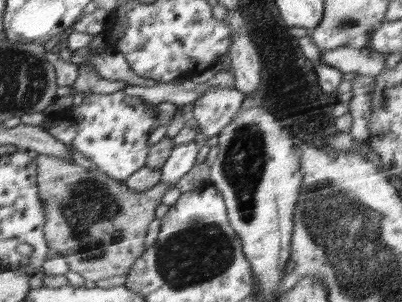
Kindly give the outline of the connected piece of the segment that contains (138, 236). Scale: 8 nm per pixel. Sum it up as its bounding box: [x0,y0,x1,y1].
[38,154,211,285]

